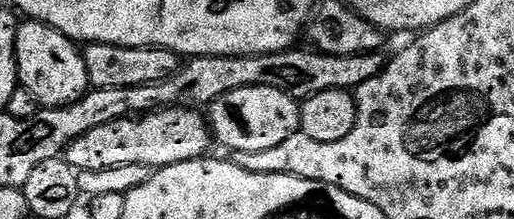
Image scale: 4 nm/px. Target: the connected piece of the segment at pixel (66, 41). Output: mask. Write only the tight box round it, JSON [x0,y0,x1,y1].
[16,19,90,107]

